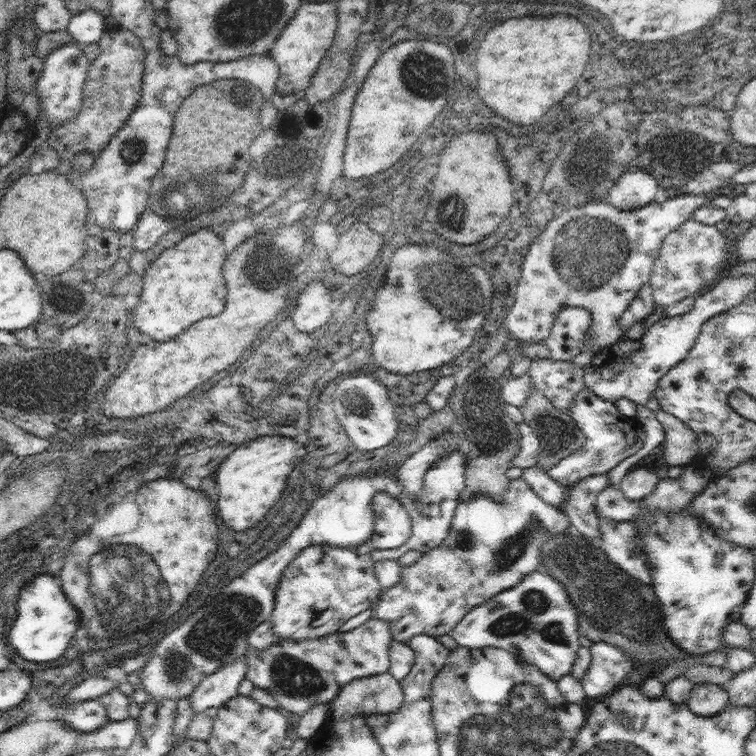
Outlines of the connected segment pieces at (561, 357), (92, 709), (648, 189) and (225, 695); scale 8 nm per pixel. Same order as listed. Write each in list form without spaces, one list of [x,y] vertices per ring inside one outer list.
[[[570,307],[564,308],[556,318],[552,325],[549,337],[544,340],[550,351],[550,356],[555,361],[572,361],[574,356],[578,356],[585,346],[587,346],[587,332],[591,327],[591,313],[586,311],[583,307]]]
[[[98,699],[78,702],[78,704],[63,704],[57,711],[57,718],[80,733],[94,732],[109,721],[106,709]]]
[[[622,174],[610,190],[610,204],[625,211],[639,209],[655,200],[656,190],[650,174]]]
[[[244,656],[230,665],[220,667],[216,673],[205,676],[190,694],[193,714],[204,713],[208,708],[220,708],[230,698],[238,696],[238,687],[246,679],[246,672],[248,659]]]

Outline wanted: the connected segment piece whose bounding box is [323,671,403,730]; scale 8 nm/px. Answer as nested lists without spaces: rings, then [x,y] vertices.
[[[387,671],[378,675],[356,679],[346,684],[336,698],[330,703],[328,722],[323,730],[331,724],[331,719],[340,721],[358,715],[376,717],[395,712],[402,707],[403,689]]]

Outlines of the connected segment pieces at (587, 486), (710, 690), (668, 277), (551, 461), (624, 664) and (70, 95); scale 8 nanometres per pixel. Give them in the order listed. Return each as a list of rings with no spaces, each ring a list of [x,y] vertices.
[[[596,474],[583,478],[569,488],[561,508],[569,518],[574,531],[580,531],[584,538],[599,544],[599,518],[595,509],[597,496],[609,485],[607,474]]]
[[[699,681],[692,686],[686,704],[697,716],[714,716],[726,708],[729,696],[725,687]]]
[[[688,219],[664,238],[648,282],[653,288],[654,302],[660,306],[659,315],[663,315],[668,306],[681,305],[686,297],[700,292],[704,286],[712,286],[722,278],[720,272],[728,267],[724,264],[732,256],[728,243],[728,238],[716,225],[694,219]]]
[[[535,386],[527,396],[526,404],[519,409],[522,411],[523,421],[533,428],[534,434],[542,444],[538,464],[534,467],[537,466],[540,470],[548,473],[558,462],[562,462],[564,457],[577,451],[584,444],[584,433],[572,420],[572,417],[564,411],[559,411]]]
[[[593,643],[590,650],[591,664],[581,681],[584,693],[590,698],[608,696],[626,682],[637,664],[622,648],[608,643]]]
[[[76,42],[66,43],[45,57],[36,92],[41,102],[42,113],[40,112],[39,116],[44,116],[50,122],[50,128],[61,125],[61,122],[73,119],[78,114],[90,65],[82,46]]]

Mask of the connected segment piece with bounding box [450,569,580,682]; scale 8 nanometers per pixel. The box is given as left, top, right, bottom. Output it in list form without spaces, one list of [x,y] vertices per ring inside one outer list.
[[[543,569],[526,574],[516,586],[475,606],[450,634],[462,647],[508,650],[556,682],[570,675],[580,648],[576,607],[564,585]]]

